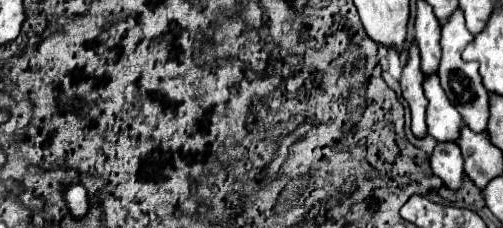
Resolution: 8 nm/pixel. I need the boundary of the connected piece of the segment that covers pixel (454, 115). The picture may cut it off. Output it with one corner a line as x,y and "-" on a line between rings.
436,74
424,76
422,88
424,96
428,98
428,108
426,108
428,134
434,136
438,142
458,140
462,116
456,112
456,108
452,108
450,100
444,96
444,90
440,88

